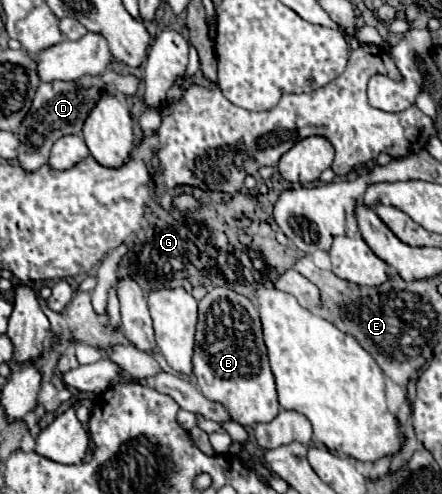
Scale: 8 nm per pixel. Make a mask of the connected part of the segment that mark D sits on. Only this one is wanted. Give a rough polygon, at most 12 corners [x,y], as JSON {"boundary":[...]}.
{"boundary":[[107,71],[37,87],[17,129],[17,161],[31,173],[81,123],[105,85],[135,95],[133,75]]}

